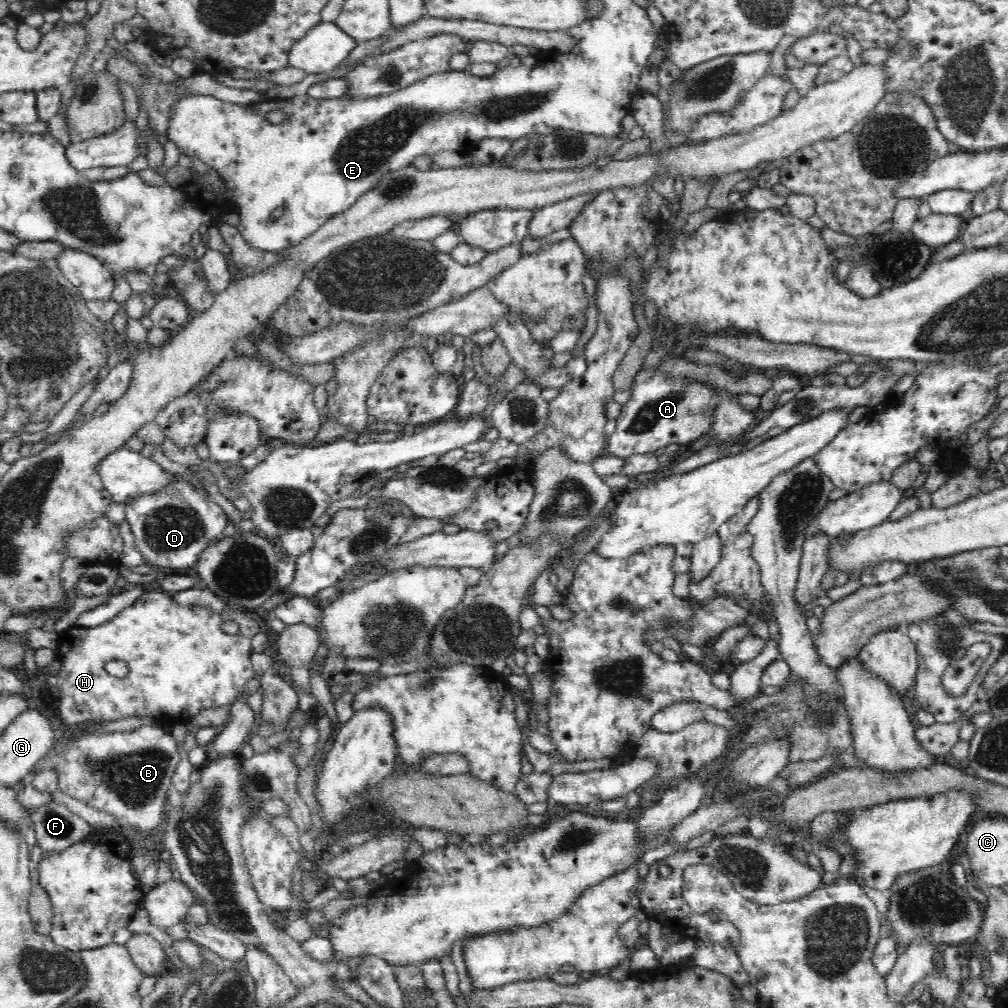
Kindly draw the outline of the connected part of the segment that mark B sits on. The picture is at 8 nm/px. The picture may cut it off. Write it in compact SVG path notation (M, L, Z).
M142 725L130 731L103 734L92 732L92 728L85 728L82 736L72 736L70 740L62 740L60 744L56 744L52 752L38 762L36 770L56 768L60 772L60 791L82 800L96 810L104 810L116 816L118 822L122 822L124 826L132 826L145 835L157 834L158 828L165 820L164 814L168 804L166 791L170 788L172 776L181 758L174 737L169 731L162 731L158 727Z

